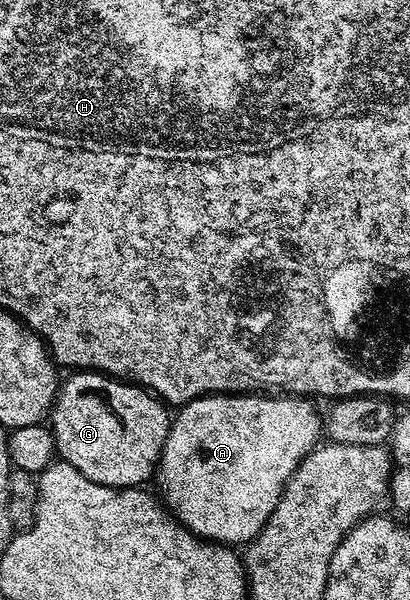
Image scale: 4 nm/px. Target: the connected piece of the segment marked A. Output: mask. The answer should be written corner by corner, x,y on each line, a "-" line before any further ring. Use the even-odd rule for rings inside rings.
247,392
245,394
207,394
204,398
194,398
192,401
185,403
181,407
179,414
173,415
170,423
170,431
166,437
166,442
162,446
162,455
158,461
156,471
156,483
162,489
160,493
161,501
167,510
186,527
197,536
207,542
216,542
223,546
231,548
241,547
243,544
249,544
255,536
257,536
264,528
264,524
268,520
268,516
272,516
272,512
278,503
278,497
282,495
282,488
286,481
294,475
295,468
300,465
306,455
319,445
320,439
324,434
324,418
318,410
313,406
311,399
306,396
271,396
266,392

